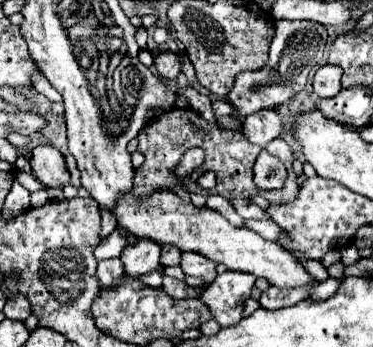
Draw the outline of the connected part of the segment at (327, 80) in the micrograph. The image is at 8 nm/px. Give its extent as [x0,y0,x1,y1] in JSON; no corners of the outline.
[313,65,343,99]

